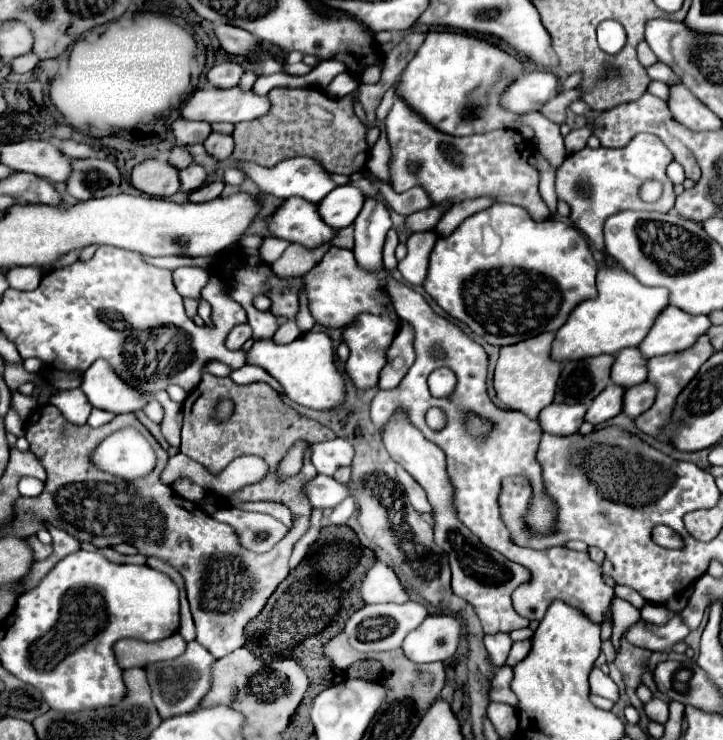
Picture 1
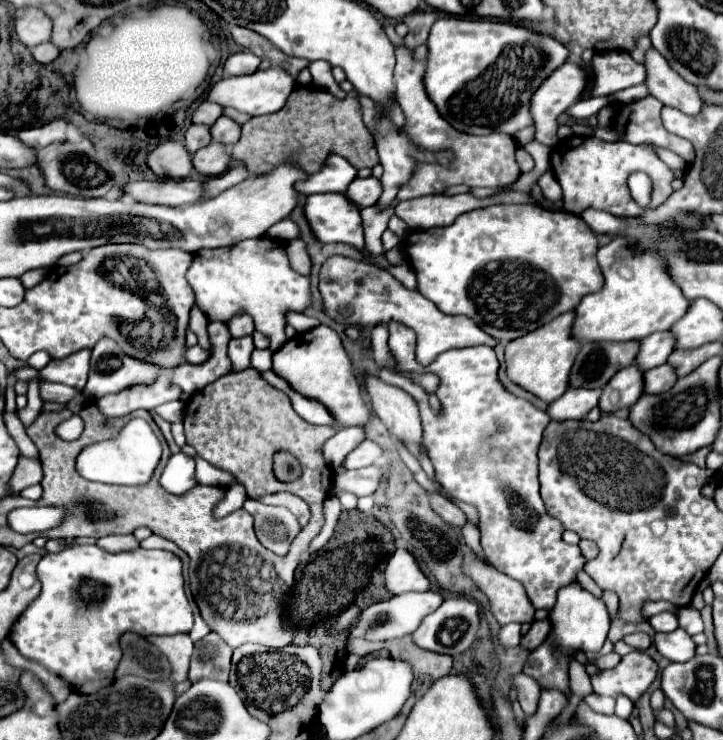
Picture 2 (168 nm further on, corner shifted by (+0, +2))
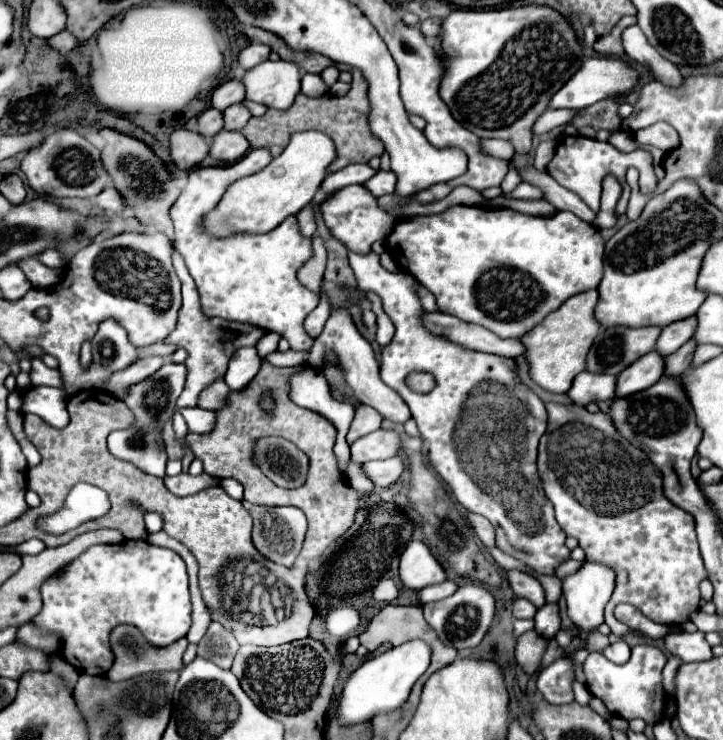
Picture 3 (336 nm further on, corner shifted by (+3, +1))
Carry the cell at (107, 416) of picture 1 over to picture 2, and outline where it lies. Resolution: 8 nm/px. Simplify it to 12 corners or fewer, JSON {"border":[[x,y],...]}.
{"border":[[162,372],[152,386],[102,396],[96,406],[110,420],[138,408],[154,410],[182,400],[182,390]]}

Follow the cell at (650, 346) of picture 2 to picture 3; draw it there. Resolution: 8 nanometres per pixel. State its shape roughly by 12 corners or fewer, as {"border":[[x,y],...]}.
{"border":[[697,317],[663,329],[657,351],[667,357],[693,337]]}

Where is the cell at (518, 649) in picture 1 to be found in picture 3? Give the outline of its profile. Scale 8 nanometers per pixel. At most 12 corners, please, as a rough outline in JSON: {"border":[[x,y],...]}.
{"border":[[545,603],[535,615],[535,631],[553,639],[561,629],[559,603]]}

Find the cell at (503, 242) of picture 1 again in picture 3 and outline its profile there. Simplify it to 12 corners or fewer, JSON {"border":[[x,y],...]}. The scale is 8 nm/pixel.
{"border":[[449,207],[385,251],[443,313],[521,337],[603,279],[569,211]]}

